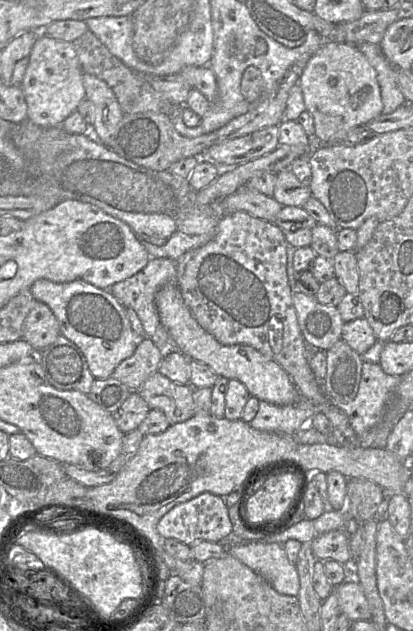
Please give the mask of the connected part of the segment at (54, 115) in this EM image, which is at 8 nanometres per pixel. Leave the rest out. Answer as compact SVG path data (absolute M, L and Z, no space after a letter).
M39 37L30 53L29 63L20 84L27 104L27 119L41 127L61 126L85 99L83 71L72 42Z

